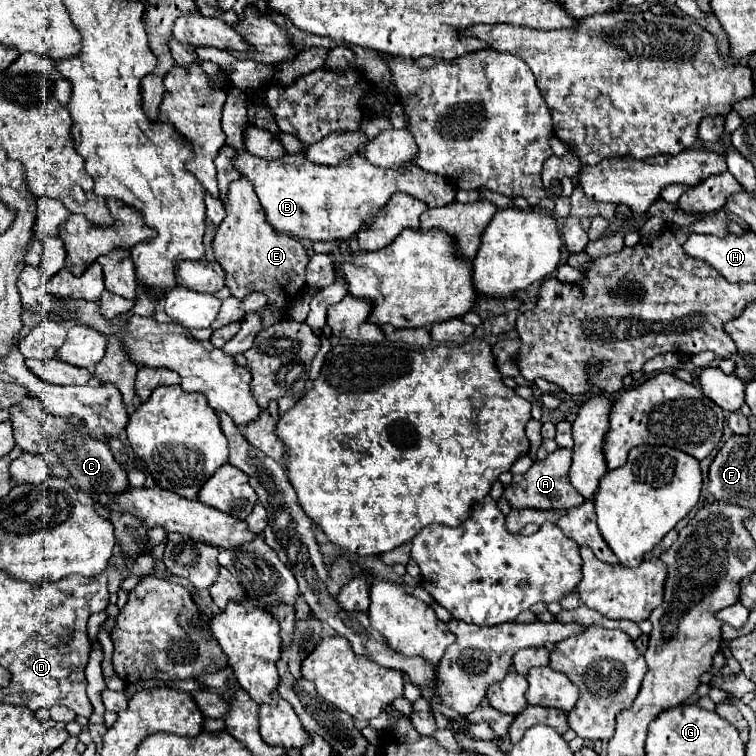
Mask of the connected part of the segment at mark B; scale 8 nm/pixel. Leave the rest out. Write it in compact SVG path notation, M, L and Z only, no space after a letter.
M238 151L232 165L240 177L254 185L260 205L266 213L268 223L286 235L308 239L308 241L346 241L358 233L362 221L376 213L392 193L408 193L428 207L444 207L454 201L456 187L448 179L428 173L420 167L406 171L382 169L368 163L364 157L354 155L338 167L312 163L304 153L284 155L284 159L256 159L248 151Z

